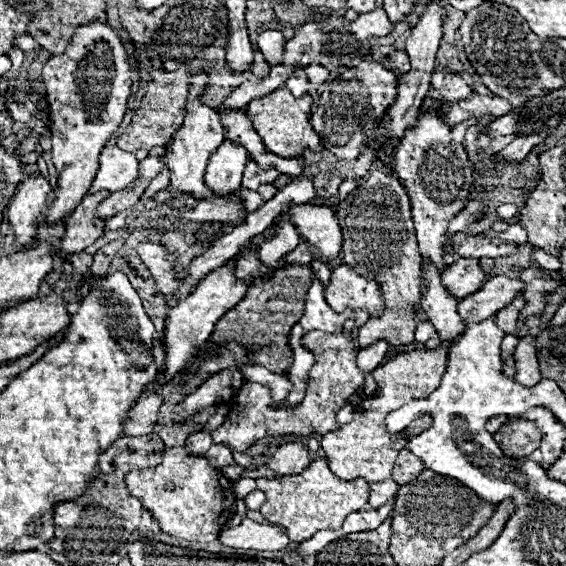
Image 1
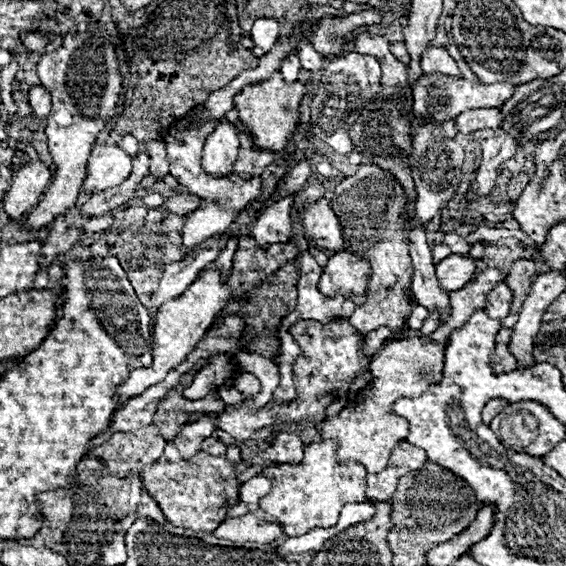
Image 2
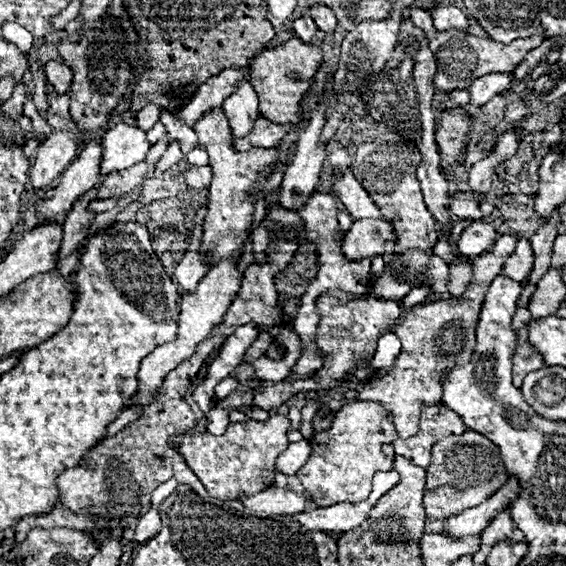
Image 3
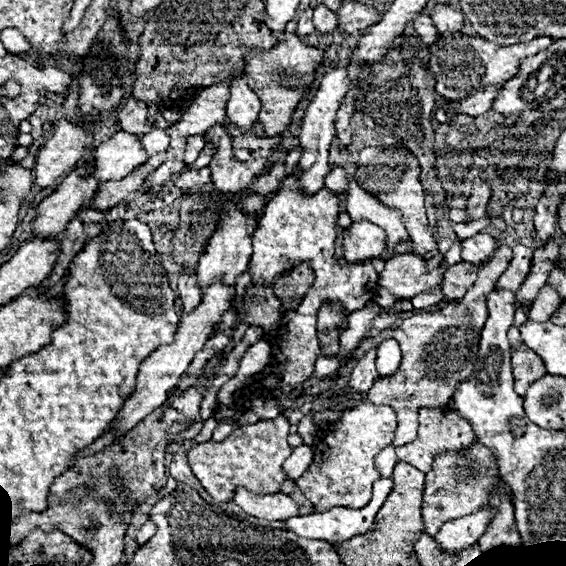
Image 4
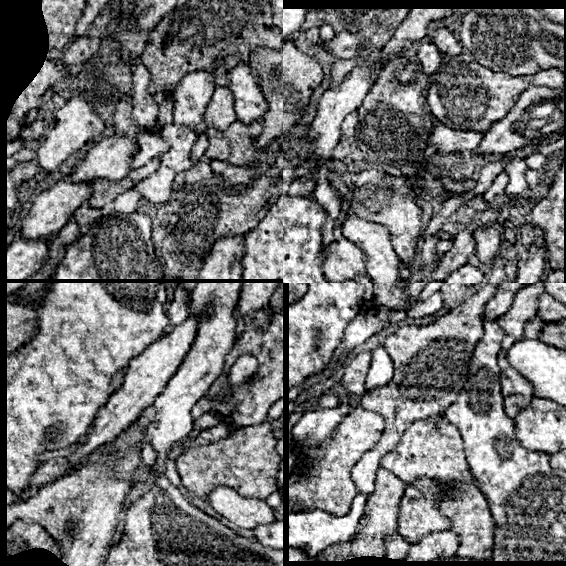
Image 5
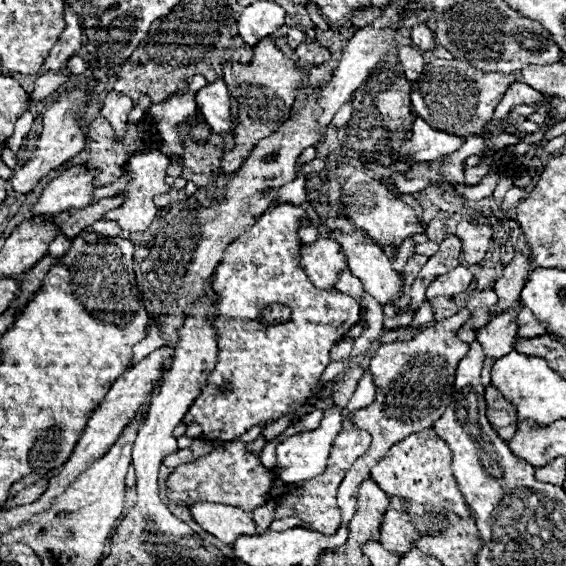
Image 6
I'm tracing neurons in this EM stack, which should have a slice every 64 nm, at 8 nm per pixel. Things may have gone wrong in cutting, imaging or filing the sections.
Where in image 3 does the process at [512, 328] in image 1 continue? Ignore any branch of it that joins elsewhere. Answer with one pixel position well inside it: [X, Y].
[519, 267]

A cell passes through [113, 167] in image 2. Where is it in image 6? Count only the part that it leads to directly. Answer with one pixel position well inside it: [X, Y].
[74, 190]

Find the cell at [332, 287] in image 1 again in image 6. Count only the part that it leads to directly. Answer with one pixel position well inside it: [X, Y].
[323, 260]

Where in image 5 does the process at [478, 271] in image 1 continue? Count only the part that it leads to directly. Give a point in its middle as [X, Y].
[465, 282]

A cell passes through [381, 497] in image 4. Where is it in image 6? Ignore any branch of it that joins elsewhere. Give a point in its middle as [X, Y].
[294, 554]

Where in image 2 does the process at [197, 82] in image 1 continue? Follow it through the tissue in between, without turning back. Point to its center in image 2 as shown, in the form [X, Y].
[222, 199]

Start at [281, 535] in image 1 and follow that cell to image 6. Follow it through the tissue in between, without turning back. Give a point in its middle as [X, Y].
[225, 523]

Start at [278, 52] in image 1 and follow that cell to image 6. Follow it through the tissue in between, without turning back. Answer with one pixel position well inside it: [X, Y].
[260, 20]

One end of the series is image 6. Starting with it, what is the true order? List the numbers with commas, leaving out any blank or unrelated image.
6, 5, 4, 3, 2, 1

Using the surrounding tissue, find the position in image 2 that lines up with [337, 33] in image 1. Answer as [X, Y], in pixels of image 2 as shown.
[331, 25]

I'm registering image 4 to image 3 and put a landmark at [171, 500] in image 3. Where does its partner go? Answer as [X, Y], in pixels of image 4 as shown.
[171, 507]

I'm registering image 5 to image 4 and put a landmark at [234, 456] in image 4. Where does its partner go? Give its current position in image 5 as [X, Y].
[219, 464]

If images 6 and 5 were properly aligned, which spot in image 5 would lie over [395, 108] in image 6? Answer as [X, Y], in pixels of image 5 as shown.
[411, 104]

